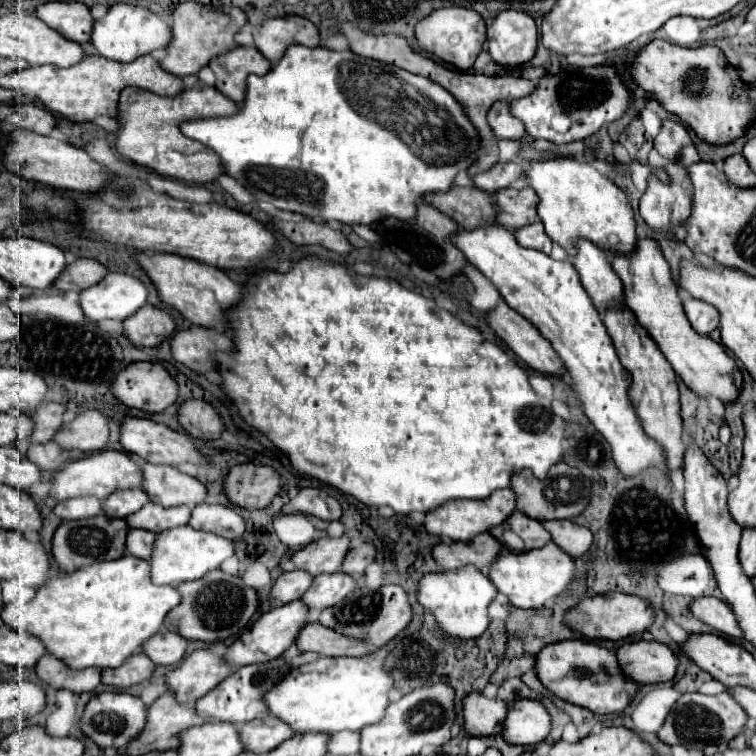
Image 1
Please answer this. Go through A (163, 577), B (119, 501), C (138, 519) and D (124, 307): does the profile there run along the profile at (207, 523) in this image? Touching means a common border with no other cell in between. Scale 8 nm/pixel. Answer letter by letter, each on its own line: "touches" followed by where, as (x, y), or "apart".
A: touches (210, 532)
B: apart
C: touches (190, 515)
D: apart

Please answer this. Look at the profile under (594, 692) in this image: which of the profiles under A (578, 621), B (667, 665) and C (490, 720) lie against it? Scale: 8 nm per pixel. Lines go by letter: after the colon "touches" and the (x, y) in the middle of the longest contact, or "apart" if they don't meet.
A: touches (589, 639)
B: touches (623, 671)
C: apart

